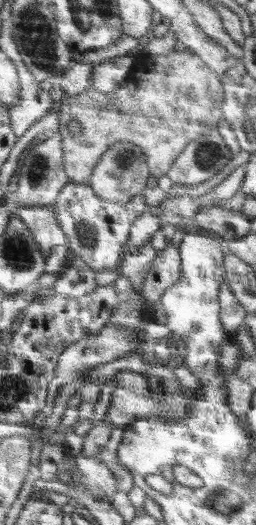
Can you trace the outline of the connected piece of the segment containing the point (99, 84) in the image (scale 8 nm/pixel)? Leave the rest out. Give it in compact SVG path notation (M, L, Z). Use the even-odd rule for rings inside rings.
M126 55L114 58L109 62L102 62L98 66L93 67L90 88L102 91L102 93L110 93L110 91L118 89L120 83L133 70L134 60L134 55Z

